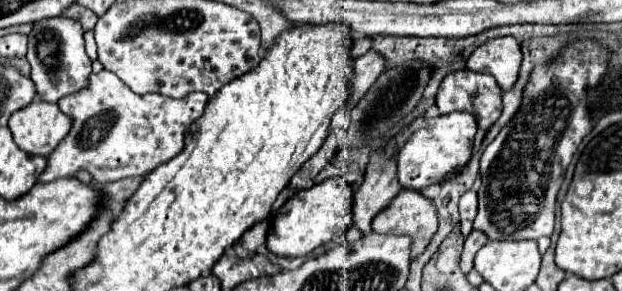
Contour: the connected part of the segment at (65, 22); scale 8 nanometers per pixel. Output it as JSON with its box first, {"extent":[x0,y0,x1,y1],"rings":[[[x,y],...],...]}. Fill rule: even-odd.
{"extent":[28,17,92,103],"rings":[[[48,17],[34,23],[28,33],[28,63],[32,67],[30,79],[36,85],[38,97],[48,103],[56,103],[60,97],[80,91],[88,85],[88,75],[92,73],[92,61],[84,51],[84,29],[78,21],[70,17]]]}

